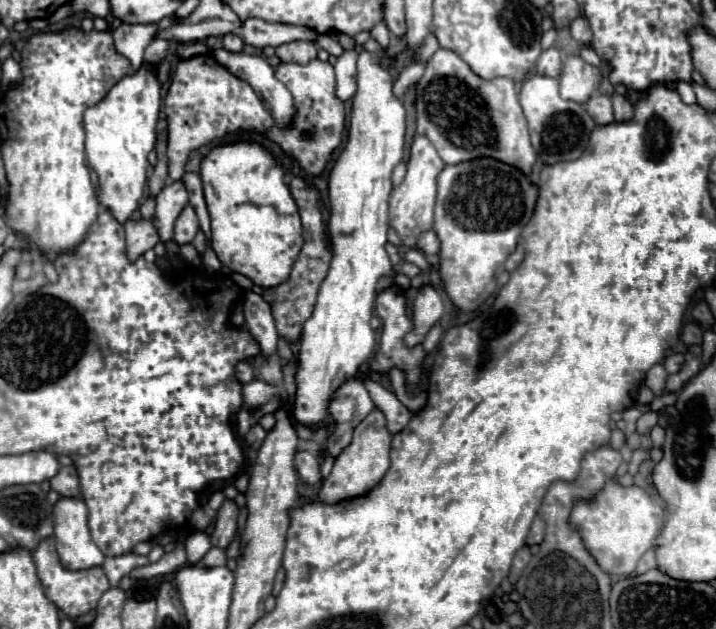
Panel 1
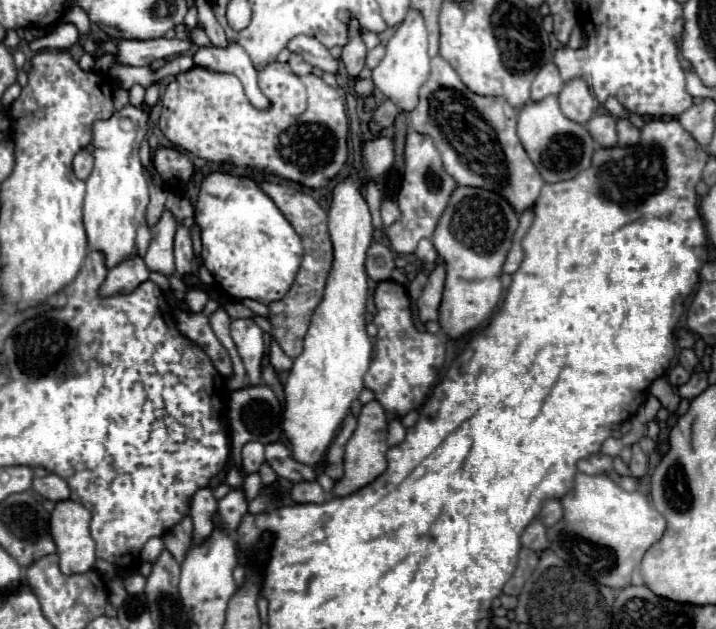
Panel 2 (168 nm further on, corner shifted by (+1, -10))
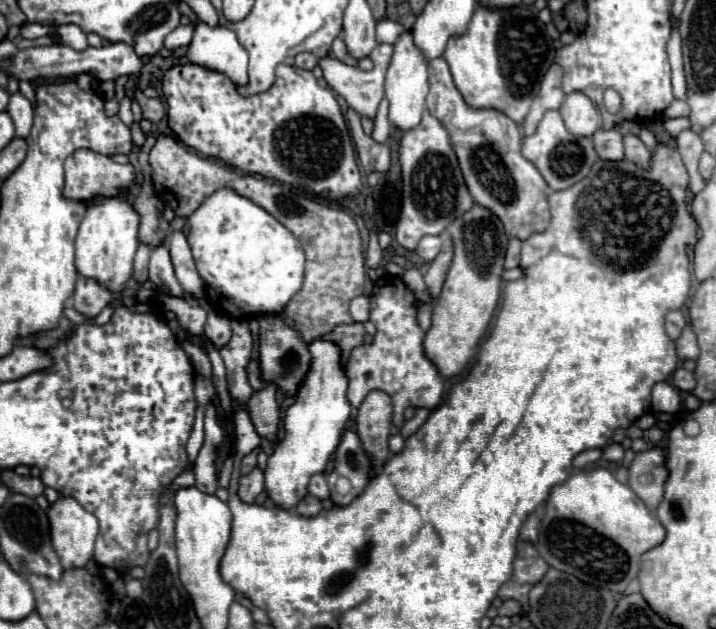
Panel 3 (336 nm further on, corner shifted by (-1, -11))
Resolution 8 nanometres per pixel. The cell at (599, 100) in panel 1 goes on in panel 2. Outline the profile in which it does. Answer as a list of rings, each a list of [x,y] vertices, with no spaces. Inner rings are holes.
[[[596,114],[586,124],[588,132],[600,146],[616,146],[616,118],[610,114]]]

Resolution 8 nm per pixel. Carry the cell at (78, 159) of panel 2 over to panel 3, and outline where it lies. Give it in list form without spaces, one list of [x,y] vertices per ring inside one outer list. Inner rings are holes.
[[[78,149],[74,151],[66,163],[64,163],[64,171],[66,171],[66,185],[64,185],[64,195],[68,199],[80,199],[80,201],[90,201],[92,195],[102,193],[102,195],[114,195],[118,193],[118,189],[122,187],[132,187],[136,183],[136,173],[132,165],[120,165],[114,163],[110,157],[100,155],[96,151],[90,149]]]

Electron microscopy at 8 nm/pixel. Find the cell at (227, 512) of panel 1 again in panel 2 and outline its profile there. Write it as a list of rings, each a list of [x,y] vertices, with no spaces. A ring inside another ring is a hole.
[[[242,488],[230,490],[224,498],[218,500],[218,514],[228,532],[234,532],[238,528],[238,524],[246,512],[248,512],[248,500],[244,498]]]

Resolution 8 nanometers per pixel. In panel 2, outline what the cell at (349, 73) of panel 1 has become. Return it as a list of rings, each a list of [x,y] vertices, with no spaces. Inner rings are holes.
[[[340,12],[340,20],[348,24],[348,42],[342,48],[342,62],[346,66],[348,76],[356,78],[360,70],[364,68],[364,58],[366,58],[366,46],[362,40],[362,30],[360,22],[356,22],[356,16],[352,12]]]

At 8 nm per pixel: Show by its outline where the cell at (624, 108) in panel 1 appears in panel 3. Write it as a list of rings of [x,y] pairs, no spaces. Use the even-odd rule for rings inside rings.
[[[624,135],[624,153],[626,159],[630,159],[632,163],[638,163],[640,167],[648,167],[650,163],[650,151],[646,149],[646,145],[640,141],[638,135]]]

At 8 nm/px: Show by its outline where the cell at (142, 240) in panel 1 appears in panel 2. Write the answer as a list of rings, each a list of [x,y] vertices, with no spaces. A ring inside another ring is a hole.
[[[138,256],[126,258],[122,264],[108,270],[106,280],[100,286],[100,296],[108,298],[112,294],[130,294],[132,290],[136,290],[136,286],[146,282],[148,276],[150,276],[150,272],[144,266],[142,258],[138,258]]]

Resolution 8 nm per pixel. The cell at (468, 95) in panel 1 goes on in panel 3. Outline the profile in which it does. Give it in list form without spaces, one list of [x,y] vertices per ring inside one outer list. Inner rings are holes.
[[[442,57],[430,61],[430,93],[426,99],[428,111],[438,117],[450,135],[452,149],[458,157],[466,187],[476,203],[494,211],[506,227],[506,235],[528,239],[534,231],[544,231],[550,223],[548,193],[540,171],[520,153],[522,131],[506,113],[498,109],[470,107],[456,89],[448,63]]]

